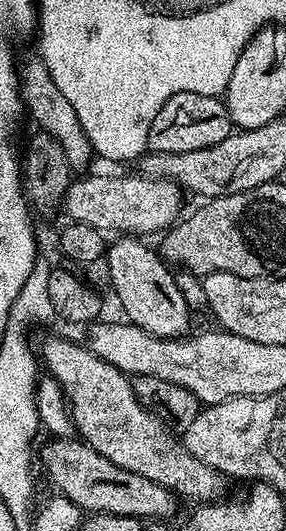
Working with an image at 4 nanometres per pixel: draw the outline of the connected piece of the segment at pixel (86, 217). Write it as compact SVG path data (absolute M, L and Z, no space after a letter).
M140 173L123 177L89 175L70 182L63 211L66 211L72 222L89 224L103 233L117 231L113 233L129 237L149 237L145 235L153 235L156 231L161 233L173 226L182 214L181 195L183 196L182 188L170 179L150 179Z

